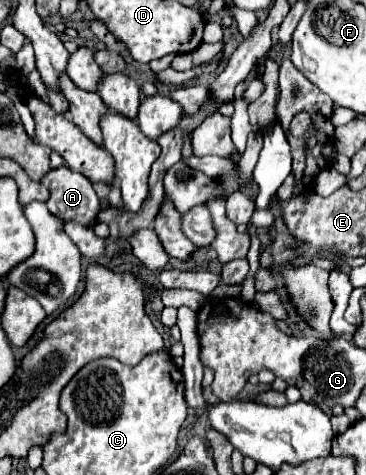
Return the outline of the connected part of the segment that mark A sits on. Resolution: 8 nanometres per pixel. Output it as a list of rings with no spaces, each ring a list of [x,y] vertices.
[[[63,164],[45,174],[41,184],[51,192],[47,206],[53,214],[59,214],[59,218],[67,222],[79,222],[87,228],[95,224],[101,204],[89,178]]]

